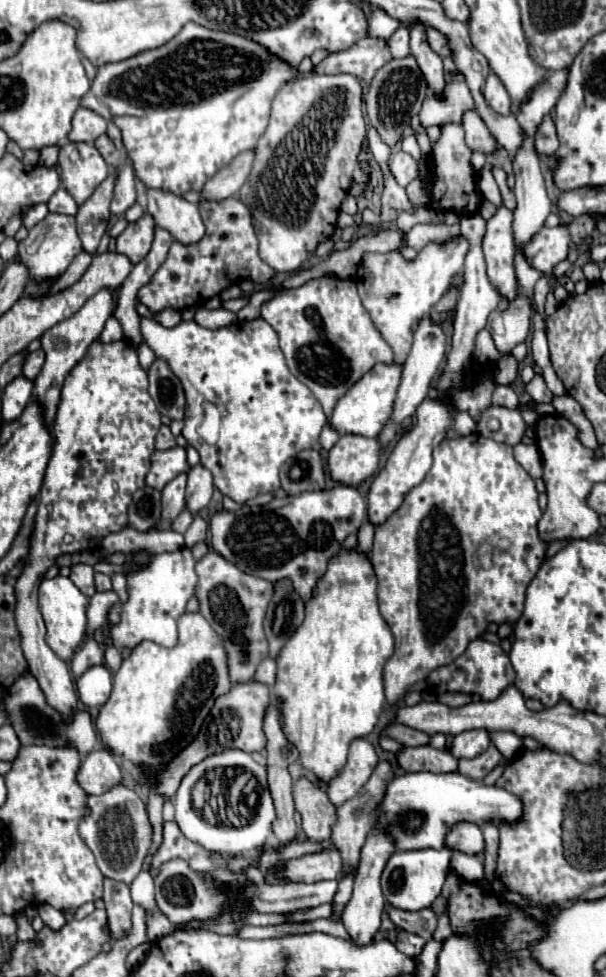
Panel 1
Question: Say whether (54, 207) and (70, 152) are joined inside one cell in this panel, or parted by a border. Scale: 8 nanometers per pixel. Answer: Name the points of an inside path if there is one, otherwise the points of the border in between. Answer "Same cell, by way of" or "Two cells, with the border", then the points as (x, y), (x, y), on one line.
Two cells, with the border (61, 185), (65, 186), (65, 189), (71, 194), (71, 197), (73, 197), (75, 203), (77, 203), (78, 206)

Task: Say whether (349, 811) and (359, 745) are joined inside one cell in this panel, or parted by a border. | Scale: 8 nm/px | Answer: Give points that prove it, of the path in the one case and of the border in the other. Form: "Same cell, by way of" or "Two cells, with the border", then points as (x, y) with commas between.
Two cells, with the border (336, 806), (341, 806), (345, 801), (352, 799), (361, 790), (361, 787), (365, 786), (365, 783), (369, 781), (374, 768), (377, 767), (381, 759)

